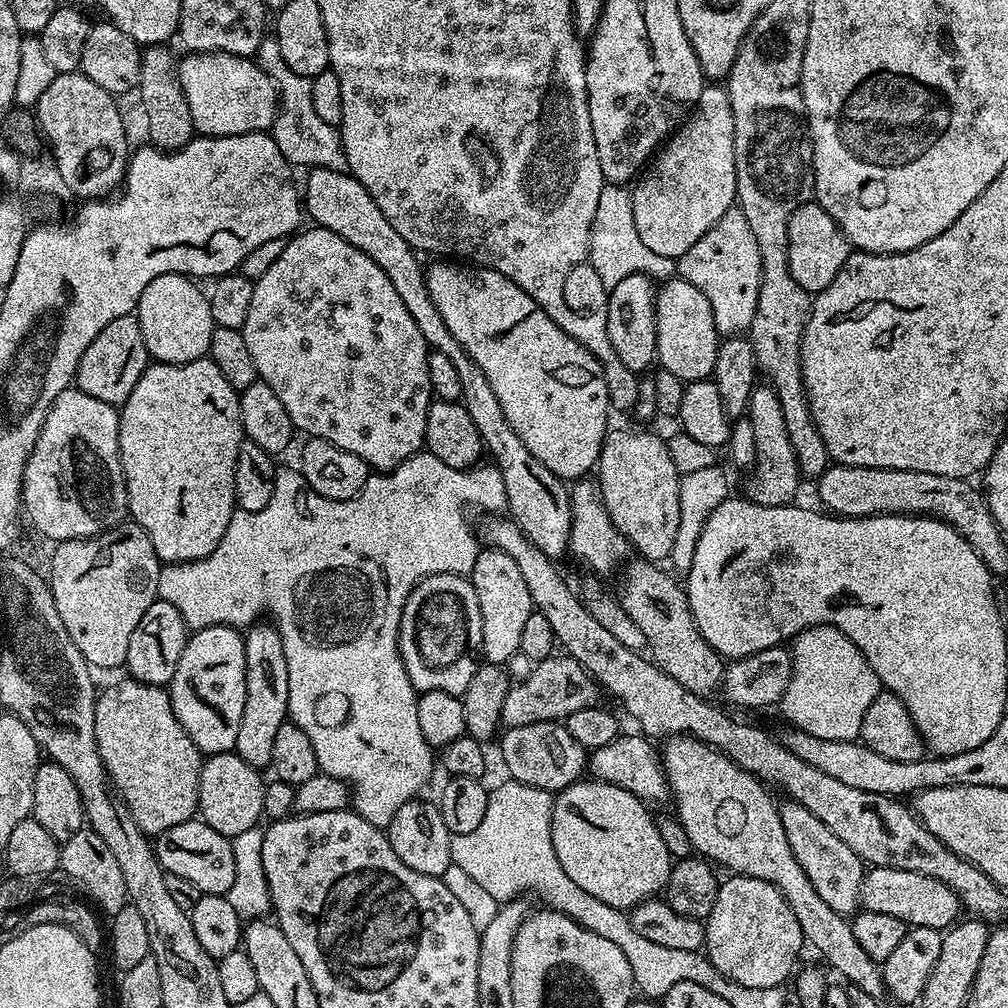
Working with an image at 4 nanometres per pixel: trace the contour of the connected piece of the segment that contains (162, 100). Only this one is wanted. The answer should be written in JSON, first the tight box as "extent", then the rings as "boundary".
{"extent":[138,45,196,152],"boundary":[[[149,45],[143,49],[142,74],[138,89],[138,97],[140,96],[146,118],[146,134],[149,138],[147,141],[151,147],[162,152],[176,152],[185,148],[196,132],[184,91],[176,77],[176,58],[173,58],[169,50],[165,45]]]}

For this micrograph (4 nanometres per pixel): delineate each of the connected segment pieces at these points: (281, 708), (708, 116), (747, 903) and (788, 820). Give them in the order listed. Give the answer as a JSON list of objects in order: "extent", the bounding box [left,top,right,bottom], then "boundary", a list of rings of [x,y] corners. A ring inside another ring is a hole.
[{"extent":[234,622,290,769],"boundary":[[[257,622],[247,629],[244,636],[246,650],[246,706],[242,706],[242,726],[238,726],[238,738],[234,749],[250,766],[267,769],[274,754],[274,738],[278,726],[289,719],[288,695],[290,682],[286,674],[286,653],[282,650],[282,638],[276,625]]]},{"extent":[631,86,736,258],"boundary":[[[720,86],[704,87],[696,107],[684,123],[671,133],[667,144],[635,181],[631,189],[632,209],[634,226],[638,226],[638,238],[642,238],[642,242],[646,242],[654,254],[679,258],[690,250],[690,246],[694,246],[694,242],[698,242],[698,238],[702,238],[702,234],[706,234],[706,230],[710,230],[710,226],[714,226],[714,222],[718,222],[718,218],[722,218],[722,214],[726,214],[728,208],[736,204],[734,114],[730,110],[727,91]]]},{"extent":[703,874,806,986],"boundary":[[[735,874],[727,878],[728,881],[720,884],[718,894],[714,898],[714,910],[710,910],[704,926],[703,951],[716,971],[742,986],[783,985],[784,979],[788,975],[788,979],[793,975],[800,951],[806,948],[802,926],[798,926],[798,918],[794,918],[794,910],[786,902],[784,895],[770,882],[762,882],[762,878]]]},{"extent":[779,799,866,917],"boundary":[[[789,799],[783,803],[779,805],[782,830],[786,830],[786,842],[790,842],[790,850],[794,858],[798,858],[798,866],[802,866],[810,886],[818,890],[822,902],[826,902],[830,910],[839,916],[851,917],[860,908],[860,887],[866,871],[864,861],[850,850],[850,846],[846,846],[846,842],[842,842],[842,838],[838,838],[838,834],[831,832],[822,818],[810,814],[806,806]]]}]

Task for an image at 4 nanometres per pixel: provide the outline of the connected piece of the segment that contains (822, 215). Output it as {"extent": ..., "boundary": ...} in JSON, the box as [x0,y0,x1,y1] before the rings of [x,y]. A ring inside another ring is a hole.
{"extent":[788,202,850,294],"boundary":[[[809,202],[798,206],[790,214],[790,226],[788,227],[788,261],[790,262],[790,274],[794,274],[794,282],[802,286],[810,294],[826,290],[830,282],[834,282],[834,274],[842,270],[846,262],[850,245],[842,234],[840,227],[826,214],[824,207],[815,202]]]}

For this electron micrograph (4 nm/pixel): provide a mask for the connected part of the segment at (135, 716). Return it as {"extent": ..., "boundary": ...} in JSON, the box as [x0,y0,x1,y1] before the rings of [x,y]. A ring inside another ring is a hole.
{"extent":[94,678,202,838],"boundary":[[[124,678],[121,684],[99,693],[94,706],[94,738],[98,754],[108,771],[108,778],[116,789],[117,796],[130,810],[134,822],[149,838],[161,836],[170,826],[193,819],[197,815],[198,786],[200,785],[200,766],[202,754],[198,746],[182,730],[182,722],[174,714],[172,700],[159,684],[143,684],[131,678]]]}

